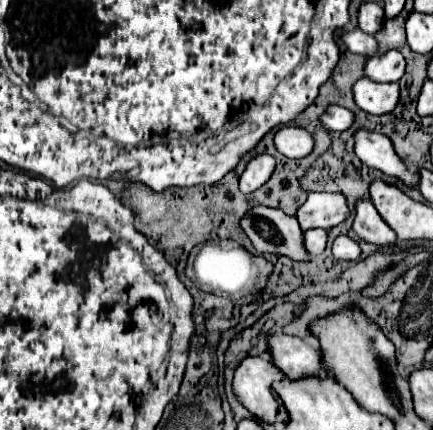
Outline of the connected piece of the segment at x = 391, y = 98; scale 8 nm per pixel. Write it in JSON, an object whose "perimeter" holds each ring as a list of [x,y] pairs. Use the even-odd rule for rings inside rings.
{"perimeter":[[[359,78],[353,84],[355,104],[369,114],[387,114],[395,108],[399,98],[397,82],[373,82],[369,78]]]}

